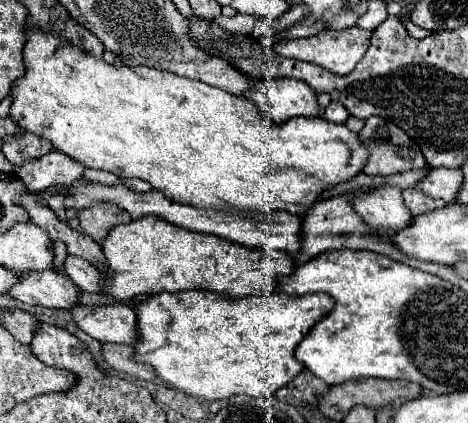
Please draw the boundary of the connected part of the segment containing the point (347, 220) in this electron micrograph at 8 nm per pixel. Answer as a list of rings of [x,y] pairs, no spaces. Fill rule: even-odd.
[[[344,193],[326,201],[316,201],[304,215],[302,215],[302,229],[300,229],[300,249],[296,253],[292,253],[292,261],[296,265],[306,263],[308,259],[316,257],[322,251],[328,249],[368,249],[374,253],[382,253],[388,255],[392,259],[396,259],[396,255],[392,255],[392,247],[384,247],[384,243],[380,243],[380,239],[368,239],[368,235],[364,235],[364,231],[368,231],[368,225],[352,211],[348,199],[352,193]]]

